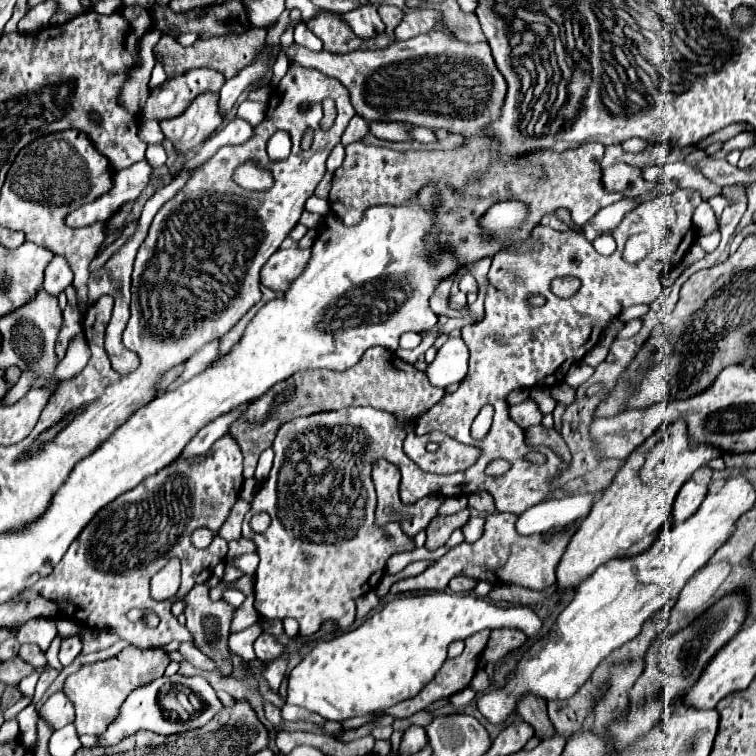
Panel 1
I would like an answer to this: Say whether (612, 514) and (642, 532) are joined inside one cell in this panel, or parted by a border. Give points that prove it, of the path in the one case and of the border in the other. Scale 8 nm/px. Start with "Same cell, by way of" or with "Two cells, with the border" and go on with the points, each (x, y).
Same cell, by way of (627, 526)

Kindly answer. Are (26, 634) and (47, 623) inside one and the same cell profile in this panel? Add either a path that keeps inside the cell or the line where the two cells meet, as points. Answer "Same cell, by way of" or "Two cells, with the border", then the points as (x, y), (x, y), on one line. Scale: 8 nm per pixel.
Same cell, by way of (36, 627)

